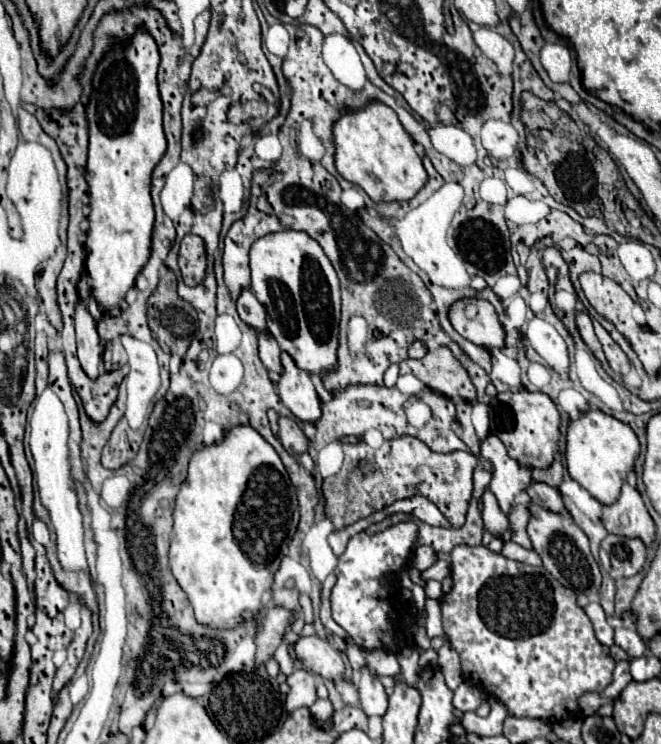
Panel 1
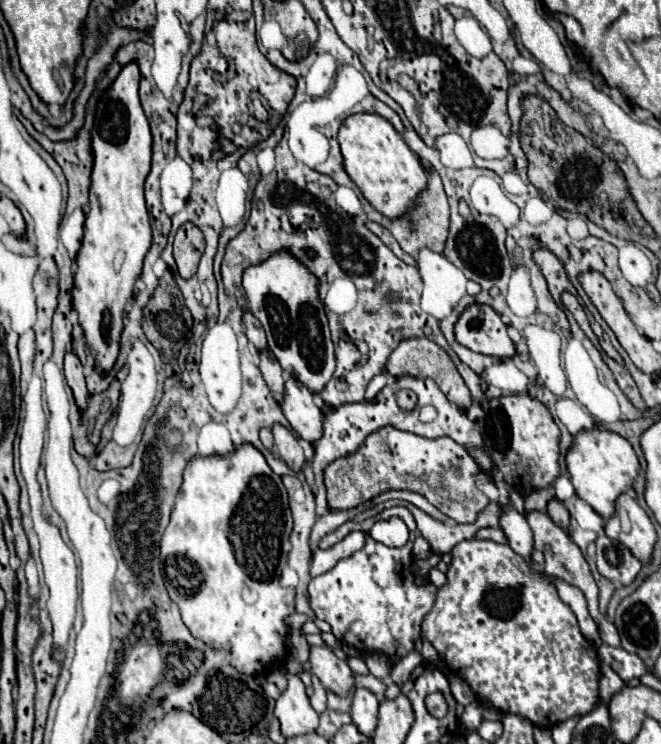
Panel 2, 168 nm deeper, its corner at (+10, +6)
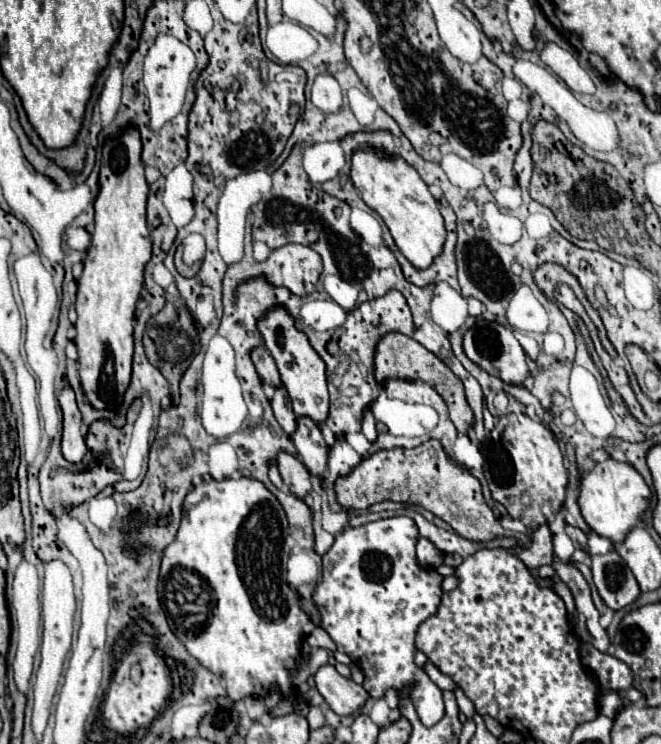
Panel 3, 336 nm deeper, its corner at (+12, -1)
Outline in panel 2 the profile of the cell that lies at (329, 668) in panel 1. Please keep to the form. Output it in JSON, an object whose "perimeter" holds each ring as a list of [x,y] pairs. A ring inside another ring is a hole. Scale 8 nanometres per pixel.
{"perimeter":[[[310,648],[310,664],[312,672],[320,678],[326,690],[332,690],[338,696],[346,696],[354,688],[354,672],[344,660],[336,658],[330,648]]]}

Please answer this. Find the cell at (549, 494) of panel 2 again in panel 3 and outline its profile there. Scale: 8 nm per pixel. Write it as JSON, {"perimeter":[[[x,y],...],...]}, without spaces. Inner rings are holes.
{"perimeter":[[[540,525],[530,536],[531,543],[528,547],[512,547],[512,553],[516,553],[528,569],[538,569],[540,565],[552,563],[552,533],[548,525]]]}

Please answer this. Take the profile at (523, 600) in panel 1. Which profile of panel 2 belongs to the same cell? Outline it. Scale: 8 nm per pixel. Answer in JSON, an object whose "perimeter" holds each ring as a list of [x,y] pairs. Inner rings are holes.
{"perimeter":[[[474,538],[474,540],[460,542],[452,550],[452,562],[450,562],[450,570],[446,576],[448,576],[448,582],[442,588],[438,588],[434,608],[422,620],[422,640],[428,640],[446,658],[450,672],[456,676],[462,676],[462,680],[466,680],[466,684],[472,688],[474,694],[478,694],[478,698],[488,700],[500,712],[518,714],[522,718],[528,718],[534,726],[542,726],[542,728],[552,728],[556,722],[564,722],[574,716],[584,716],[592,708],[596,708],[598,678],[600,678],[600,664],[598,664],[596,648],[582,636],[582,632],[578,630],[574,612],[570,612],[570,606],[558,598],[558,592],[554,590],[554,586],[548,582],[548,578],[544,574],[532,570],[526,564],[526,560],[522,556],[518,556],[508,544],[496,544],[492,540],[476,540]]]}

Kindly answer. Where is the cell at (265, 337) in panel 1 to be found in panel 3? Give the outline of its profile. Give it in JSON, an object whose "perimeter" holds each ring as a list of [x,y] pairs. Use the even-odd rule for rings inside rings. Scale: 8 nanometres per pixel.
{"perimeter":[[[276,387],[274,397],[272,397],[272,409],[274,409],[274,417],[276,421],[282,425],[282,429],[292,435],[292,431],[296,429],[296,415],[292,411],[292,403],[288,399],[288,393],[284,391],[284,387]]]}

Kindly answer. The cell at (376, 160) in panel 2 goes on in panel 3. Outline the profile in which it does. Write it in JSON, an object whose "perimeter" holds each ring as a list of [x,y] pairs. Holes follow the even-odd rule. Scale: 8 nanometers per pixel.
{"perimeter":[[[374,145],[354,149],[350,179],[364,203],[384,219],[396,241],[396,247],[414,267],[426,269],[432,259],[442,253],[446,229],[438,209],[438,201],[430,195],[428,185],[420,179],[418,171],[400,155],[386,155]]]}

